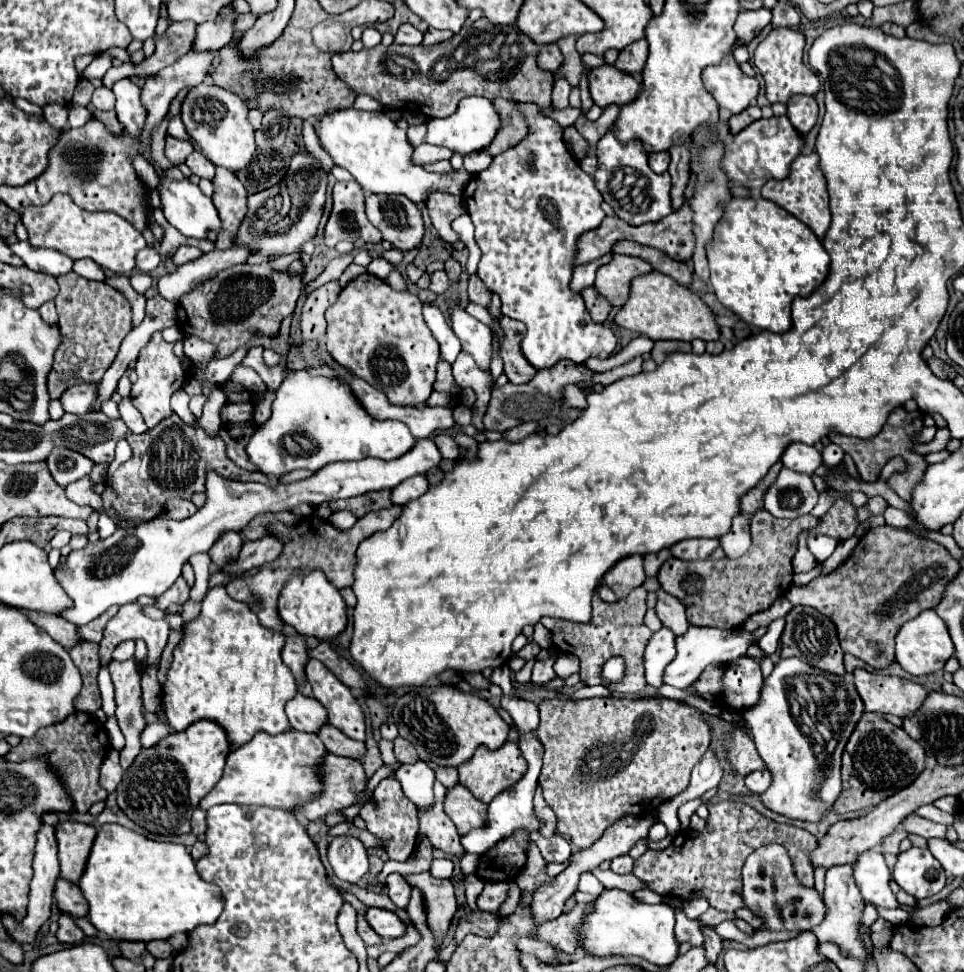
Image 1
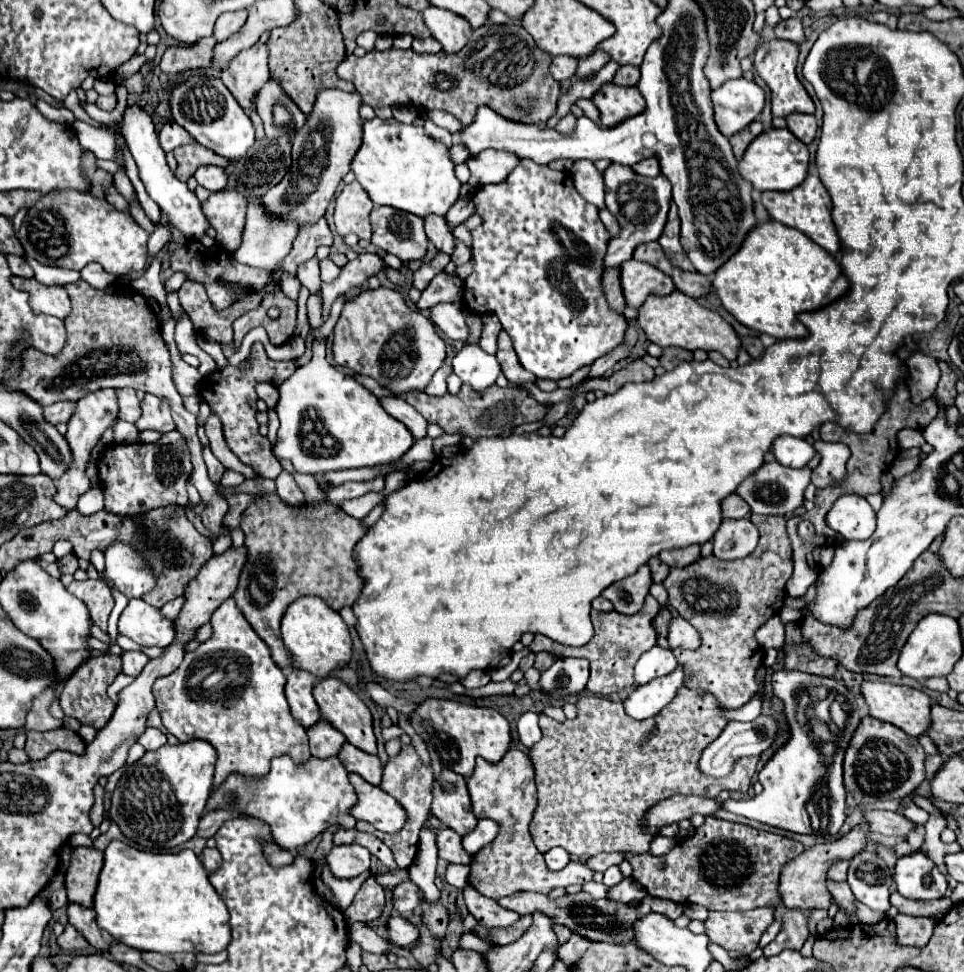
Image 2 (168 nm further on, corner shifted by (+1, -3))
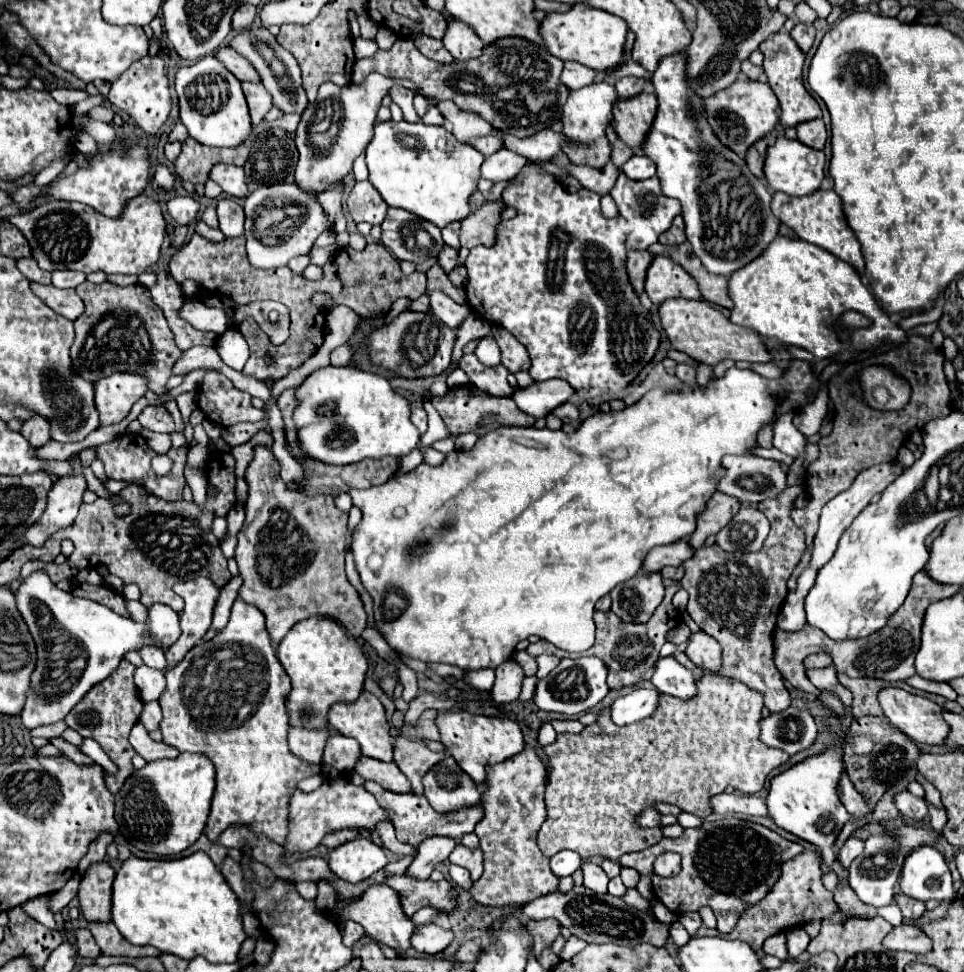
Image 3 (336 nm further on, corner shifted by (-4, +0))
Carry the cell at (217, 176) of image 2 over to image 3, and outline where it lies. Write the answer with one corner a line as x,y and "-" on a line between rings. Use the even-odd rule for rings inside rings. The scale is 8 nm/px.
216,164
210,172
210,180
222,186
222,190
232,198
244,198
248,194
246,176
240,166
232,164

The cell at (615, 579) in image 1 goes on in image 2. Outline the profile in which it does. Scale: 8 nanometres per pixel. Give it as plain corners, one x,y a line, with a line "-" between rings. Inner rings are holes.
641,565
637,573
617,583
611,583
601,595
613,603
615,611
631,615
641,609
643,599
649,593
649,587
651,587
651,571
647,565

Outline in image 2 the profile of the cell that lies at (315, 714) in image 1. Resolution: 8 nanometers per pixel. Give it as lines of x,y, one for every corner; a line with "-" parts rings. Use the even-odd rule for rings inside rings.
323,717
317,723
313,723
313,727
307,727
307,737
309,737
311,755
315,755
315,757
337,755
341,745
345,743
345,735
341,735

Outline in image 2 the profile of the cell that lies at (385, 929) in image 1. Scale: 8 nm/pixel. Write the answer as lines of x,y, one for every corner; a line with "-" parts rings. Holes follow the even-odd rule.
391,915
387,919
387,935
391,939
393,945
397,947
411,947
417,939
419,939
419,931
417,927
413,927
407,919
403,919
401,915

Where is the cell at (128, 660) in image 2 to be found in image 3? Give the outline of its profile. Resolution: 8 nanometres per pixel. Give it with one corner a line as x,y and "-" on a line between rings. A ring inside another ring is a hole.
140,666
136,668
136,674
134,674
134,680
136,680
136,686
140,690
140,698
144,702
154,702
162,696
162,692
166,690
166,678
164,678
164,672
160,670
152,670
148,666

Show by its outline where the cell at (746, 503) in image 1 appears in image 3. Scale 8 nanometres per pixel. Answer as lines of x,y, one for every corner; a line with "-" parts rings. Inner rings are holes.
716,492
714,496
710,496
706,508
702,510
702,514
698,514
698,524
696,524
696,530
688,538
688,544
692,548
702,548
704,540
710,534
720,532
730,522
730,518
738,512
738,506
740,506
738,500
722,492

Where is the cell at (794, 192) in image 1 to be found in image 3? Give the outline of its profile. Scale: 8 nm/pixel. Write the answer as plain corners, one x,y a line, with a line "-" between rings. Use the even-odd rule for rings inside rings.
818,190
818,192
814,192
810,196
802,196
802,198
794,198
794,196
786,196
782,192
774,192
772,212
786,226
790,226
802,240
832,252
834,256
852,264
858,270
858,274
864,274
864,256
862,256
862,250
860,250
860,242
856,240
854,232
850,230
846,216
844,216
844,210
842,210
842,200
834,190

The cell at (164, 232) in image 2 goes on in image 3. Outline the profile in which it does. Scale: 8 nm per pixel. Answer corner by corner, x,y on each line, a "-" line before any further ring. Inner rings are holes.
172,196
168,200
168,212
170,212
170,216
178,224
182,224
182,226
190,224
196,218
198,208
200,208
200,204
192,196

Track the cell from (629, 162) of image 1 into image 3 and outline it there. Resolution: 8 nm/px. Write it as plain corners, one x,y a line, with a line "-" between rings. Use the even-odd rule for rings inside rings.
620,174
610,196
616,202
620,216
624,216
632,226
632,232
628,236
630,250
644,250
650,244
658,242
658,236
662,232
666,232
672,226
672,220
680,214
680,202
674,198
666,198
662,194
660,180
656,176
648,178
648,180
630,180
624,174

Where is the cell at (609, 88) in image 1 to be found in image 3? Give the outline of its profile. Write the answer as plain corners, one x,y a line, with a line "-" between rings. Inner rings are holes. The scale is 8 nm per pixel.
646,92
614,104
614,128
620,140
632,150
642,150
646,132
656,116
656,106
656,96

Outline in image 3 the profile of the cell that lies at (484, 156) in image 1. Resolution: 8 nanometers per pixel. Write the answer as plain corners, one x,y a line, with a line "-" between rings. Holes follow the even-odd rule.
506,148
494,152
492,156
486,156
482,164
482,178
488,178
492,182
512,180
518,176
518,172
528,164
524,156
518,156
516,152
510,152

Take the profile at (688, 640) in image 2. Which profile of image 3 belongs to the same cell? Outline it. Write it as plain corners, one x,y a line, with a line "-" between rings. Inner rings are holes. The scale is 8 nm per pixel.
698,632
690,636
690,644
686,648
686,656
702,670
708,672
718,672
718,668
722,666
722,648
718,644
718,640
714,640
712,636

